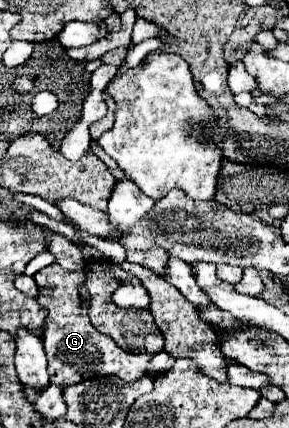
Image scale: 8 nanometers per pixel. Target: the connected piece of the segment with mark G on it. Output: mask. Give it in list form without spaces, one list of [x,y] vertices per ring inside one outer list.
[[[52,263],[36,275],[38,303],[46,307],[46,327],[42,341],[48,359],[50,381],[56,385],[74,385],[96,375],[116,375],[124,381],[134,381],[148,373],[150,355],[136,355],[120,349],[112,337],[96,331],[88,319],[88,291],[84,287],[84,271],[66,271]]]

